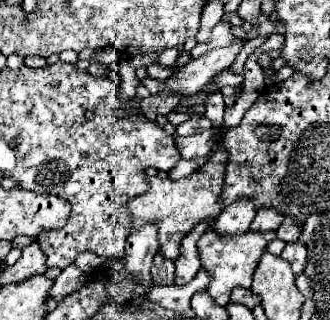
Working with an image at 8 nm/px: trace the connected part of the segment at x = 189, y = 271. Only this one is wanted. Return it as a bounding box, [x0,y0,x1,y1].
[174,223,208,285]

